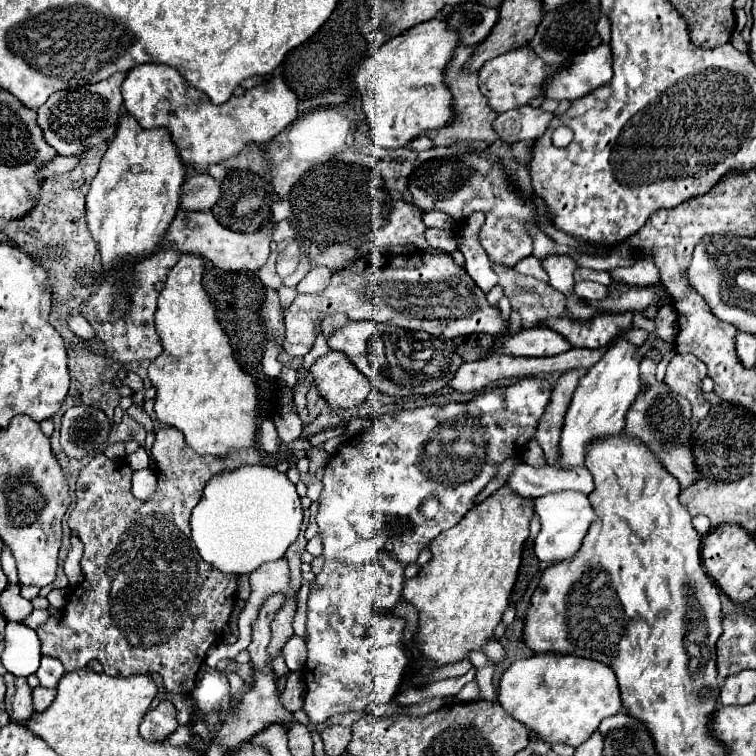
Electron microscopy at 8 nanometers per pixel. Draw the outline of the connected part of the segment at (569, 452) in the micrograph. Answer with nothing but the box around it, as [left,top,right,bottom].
[558,335,642,469]

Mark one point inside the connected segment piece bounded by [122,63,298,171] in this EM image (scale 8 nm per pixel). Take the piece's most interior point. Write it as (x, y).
(155, 94)

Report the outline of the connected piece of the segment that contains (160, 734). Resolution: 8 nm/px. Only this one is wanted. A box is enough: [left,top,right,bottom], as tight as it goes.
[140,699,178,741]

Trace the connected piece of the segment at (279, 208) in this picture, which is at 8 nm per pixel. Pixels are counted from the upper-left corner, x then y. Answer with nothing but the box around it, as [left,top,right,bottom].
[271,200,292,223]

